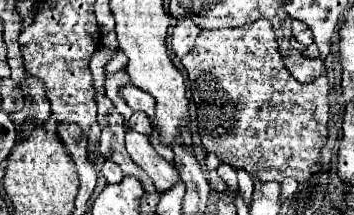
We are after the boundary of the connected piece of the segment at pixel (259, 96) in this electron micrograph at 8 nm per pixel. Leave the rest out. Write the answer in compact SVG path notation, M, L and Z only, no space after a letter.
M258 19L234 29L202 29L194 47L182 57L182 65L188 71L198 115L198 133L206 151L214 151L220 161L230 163L232 167L244 167L248 173L256 173L260 181L284 181L286 177L294 177L302 183L320 169L320 149L328 135L328 78L320 76L305 84L294 81L282 63L274 29L268 19Z

